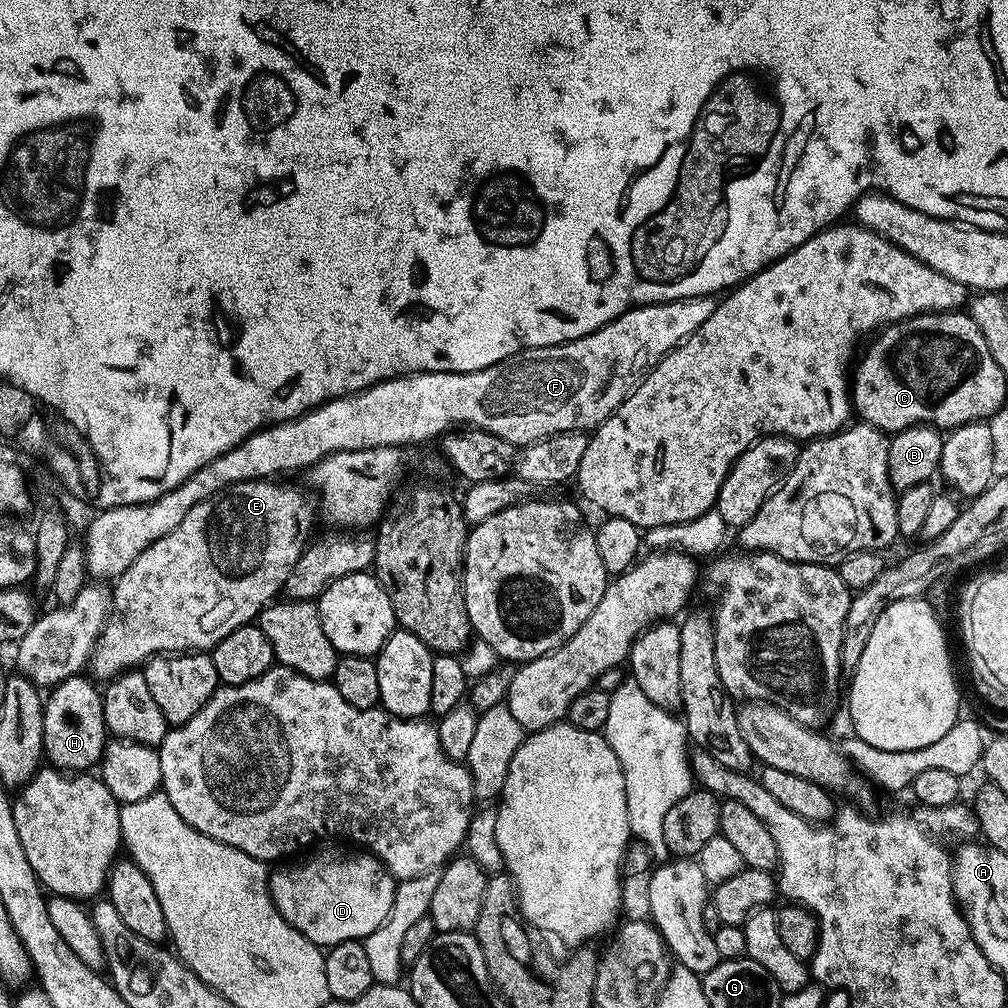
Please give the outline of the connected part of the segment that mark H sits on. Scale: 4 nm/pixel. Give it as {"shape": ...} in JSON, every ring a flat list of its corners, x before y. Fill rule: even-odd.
{"shape":[[87,675,71,676,57,684,44,700,44,755,51,767,69,774,84,774,99,765,104,754,104,698]]}

